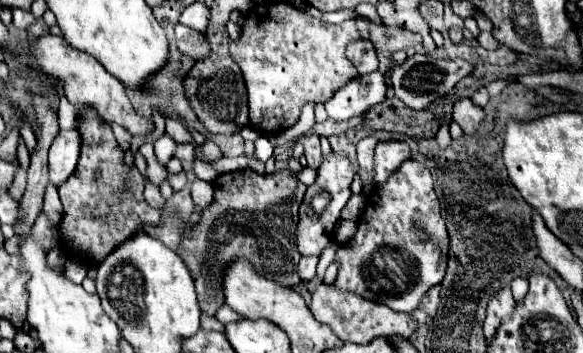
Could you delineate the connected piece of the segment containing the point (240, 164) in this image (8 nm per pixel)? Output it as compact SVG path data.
M198 144L196 146L196 158L200 160L200 162L204 162L206 166L212 166L216 172L220 172L220 174L224 174L224 172L236 172L236 170L246 170L246 168L250 168L248 164L250 164L250 158L248 156L238 156L238 158L220 158L220 160L208 160L204 154L202 154L202 146Z

